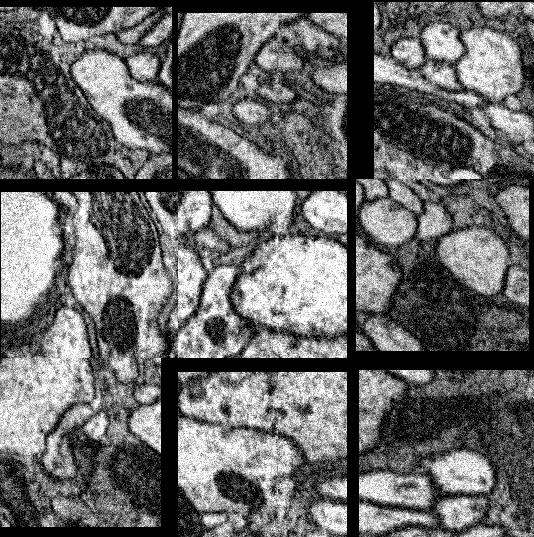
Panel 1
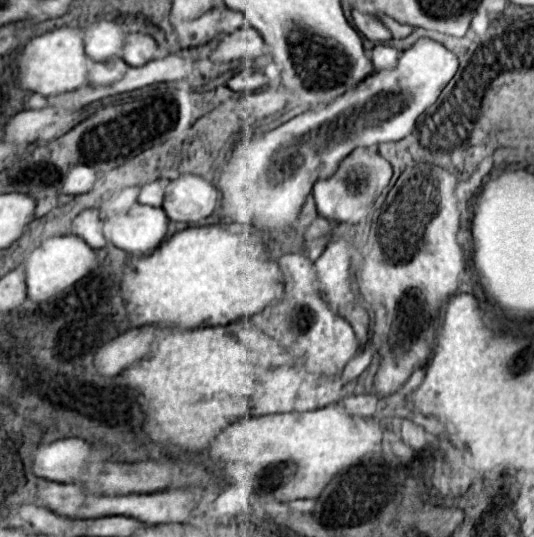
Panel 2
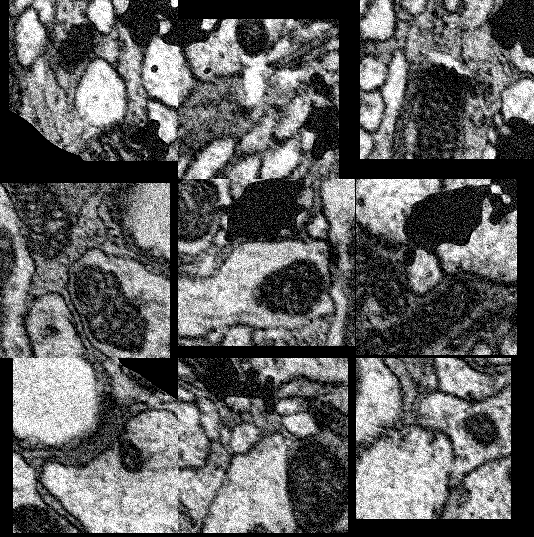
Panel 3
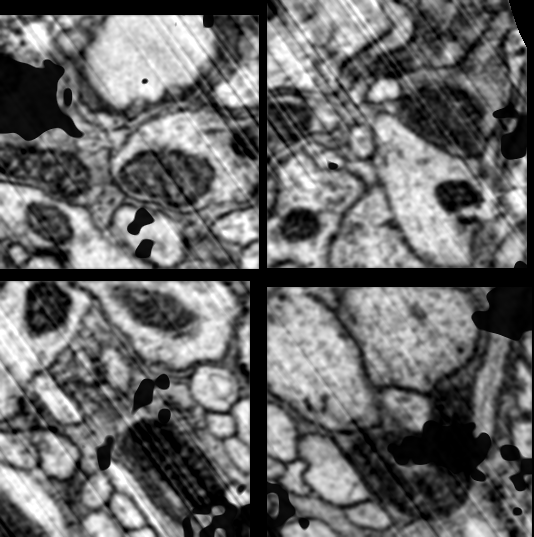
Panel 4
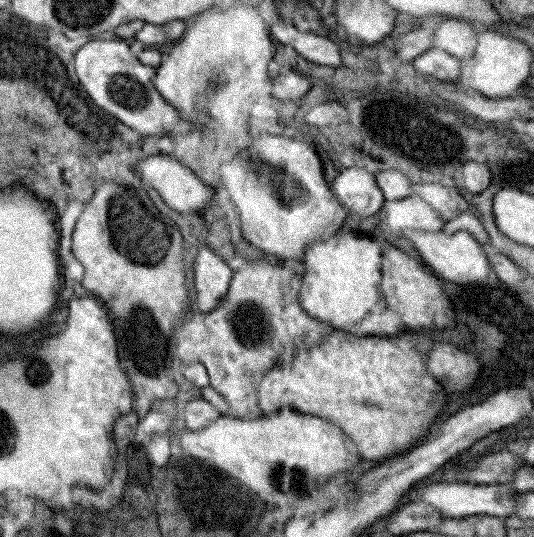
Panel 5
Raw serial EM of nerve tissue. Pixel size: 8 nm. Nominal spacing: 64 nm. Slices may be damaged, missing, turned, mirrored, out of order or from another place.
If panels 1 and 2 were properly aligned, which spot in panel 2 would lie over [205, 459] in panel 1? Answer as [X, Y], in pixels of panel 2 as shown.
[318, 445]

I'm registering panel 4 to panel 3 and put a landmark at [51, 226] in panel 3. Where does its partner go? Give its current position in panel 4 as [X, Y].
[63, 168]

